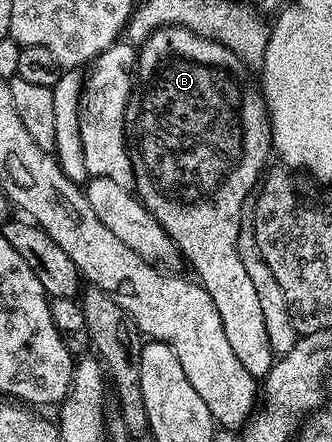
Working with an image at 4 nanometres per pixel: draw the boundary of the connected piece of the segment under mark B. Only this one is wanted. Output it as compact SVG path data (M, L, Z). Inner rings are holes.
M183 26L157 27L148 33L148 37L144 39L138 48L132 96L128 100L128 105L124 107L124 131L132 147L130 155L132 158L135 195L140 203L144 205L146 211L164 227L166 234L170 234L170 238L176 243L177 253L183 259L185 256L192 263L193 270L197 272L195 275L198 277L198 282L207 290L210 298L214 298L214 306L218 306L218 314L222 318L226 338L229 340L234 354L238 354L238 362L242 362L242 366L246 366L246 370L250 370L252 376L262 378L273 366L274 353L270 346L270 338L266 335L266 318L262 318L262 306L258 303L258 290L254 290L254 282L250 282L250 274L246 274L246 270L242 266L242 258L236 249L242 227L240 215L244 212L244 203L248 200L248 191L252 187L253 191L261 183L262 173L269 163L269 161L267 162L268 155L271 157L274 152L268 107L264 101L264 93L258 87L253 73L249 71L244 61L236 53L218 42L208 40L205 36L198 36L195 32Z

